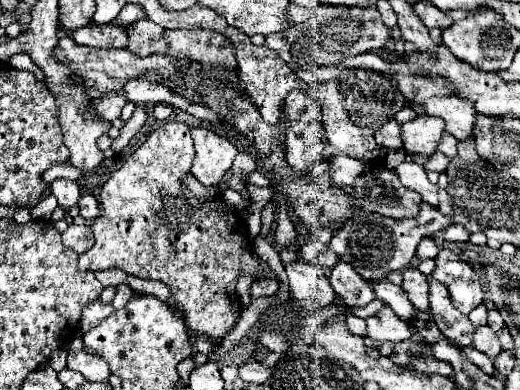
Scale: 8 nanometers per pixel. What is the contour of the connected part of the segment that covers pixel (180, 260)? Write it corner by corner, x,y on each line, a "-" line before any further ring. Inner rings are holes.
169,121
153,131
153,135
123,163
121,169
111,173
109,181
101,187
101,215
91,221
95,242
90,250
79,256
78,265
81,270
92,272
119,267
133,277
167,283
171,287
173,299
179,305
179,311
183,313
189,335
209,335
211,339
223,339
235,327
241,315
241,301
235,291
237,277
241,271
255,275
259,261
251,251
243,217
223,199
195,199
195,195
191,195
181,183
181,177
191,169
193,157
193,139
185,123

